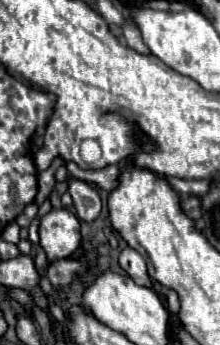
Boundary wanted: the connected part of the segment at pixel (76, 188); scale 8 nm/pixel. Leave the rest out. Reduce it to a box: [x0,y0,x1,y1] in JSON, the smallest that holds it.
[70,181,102,221]

